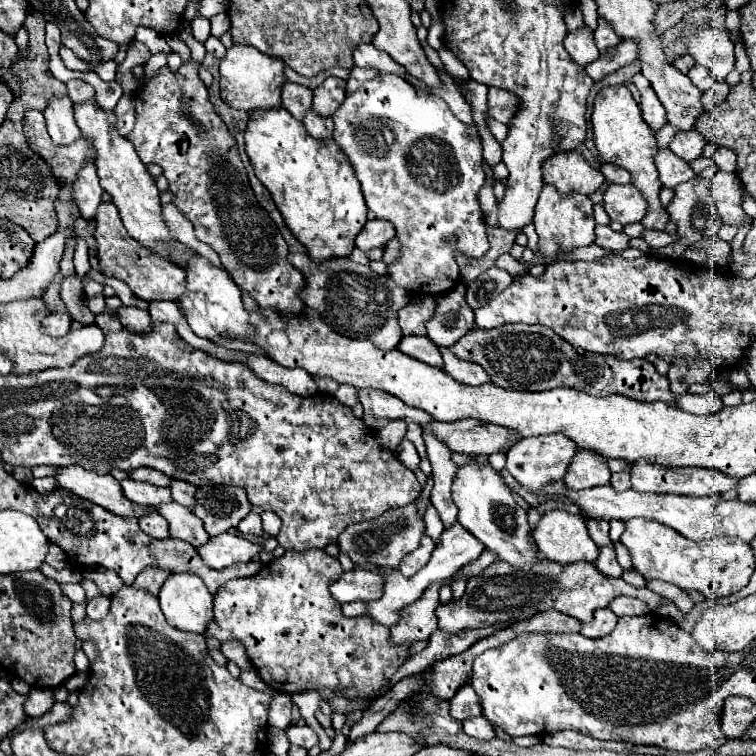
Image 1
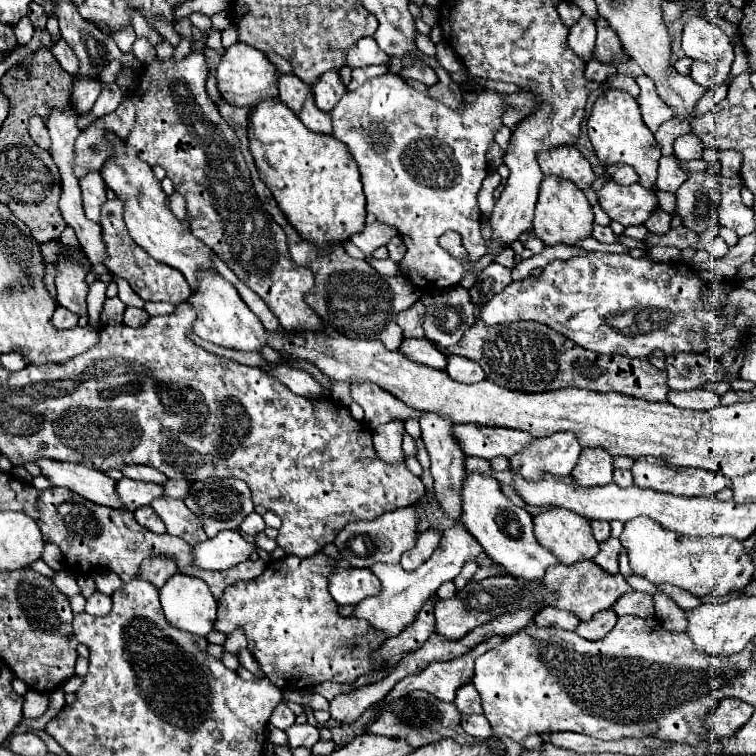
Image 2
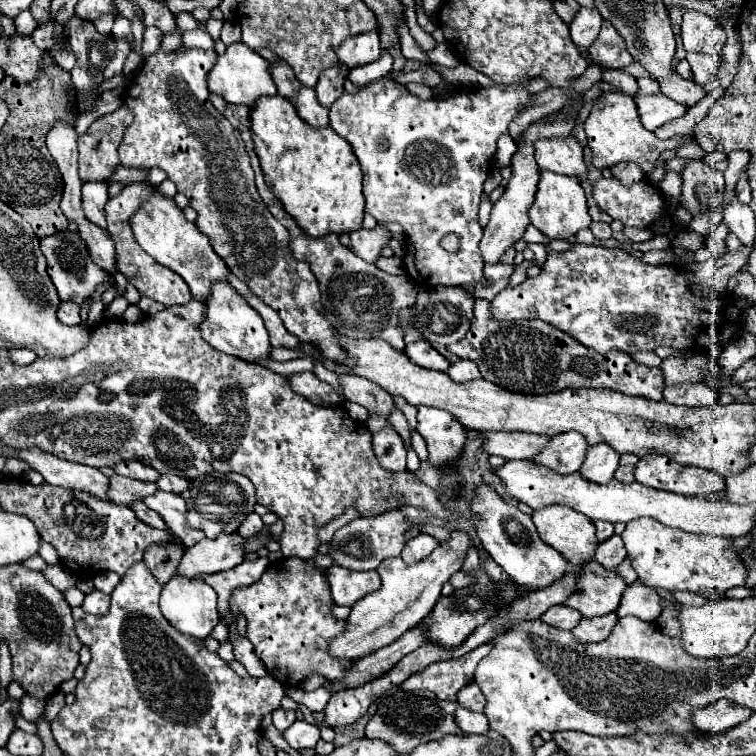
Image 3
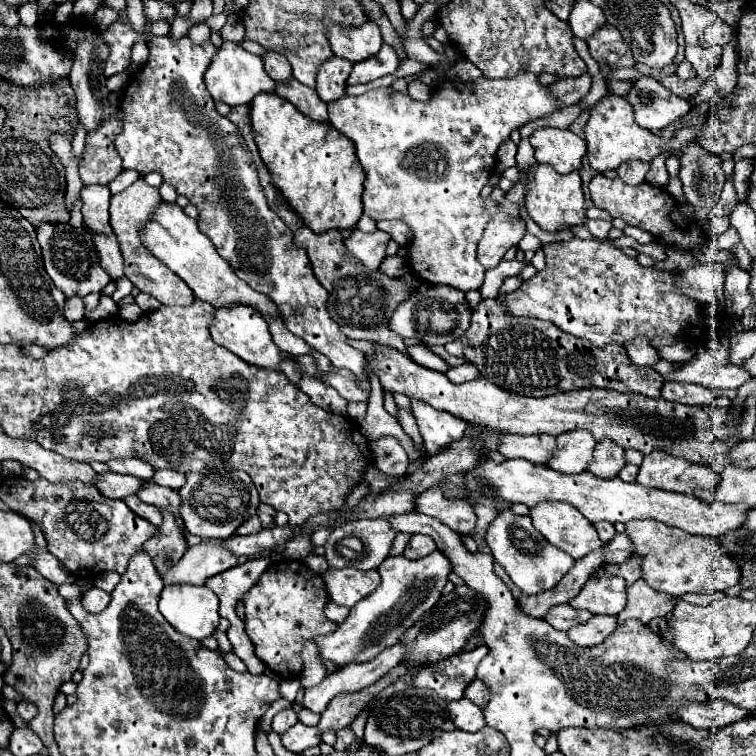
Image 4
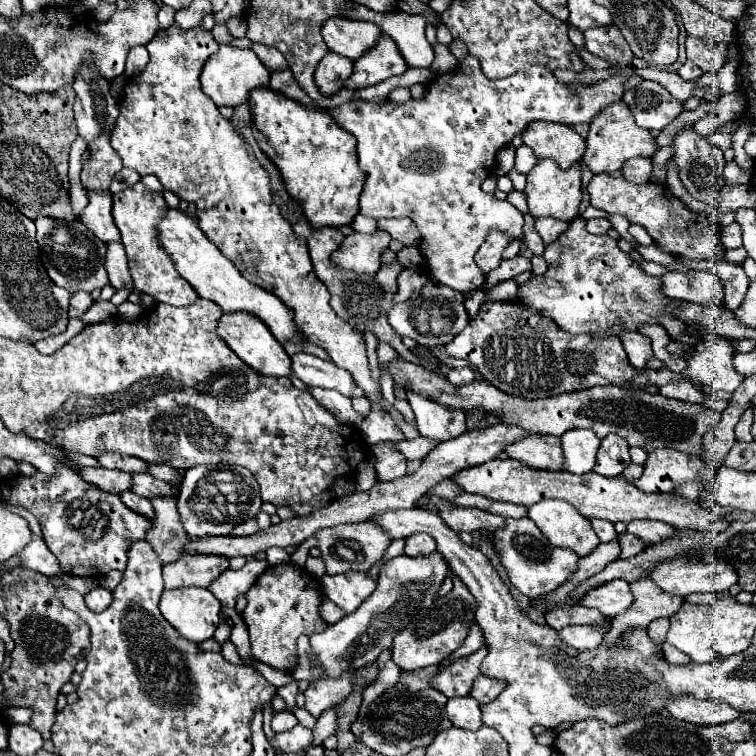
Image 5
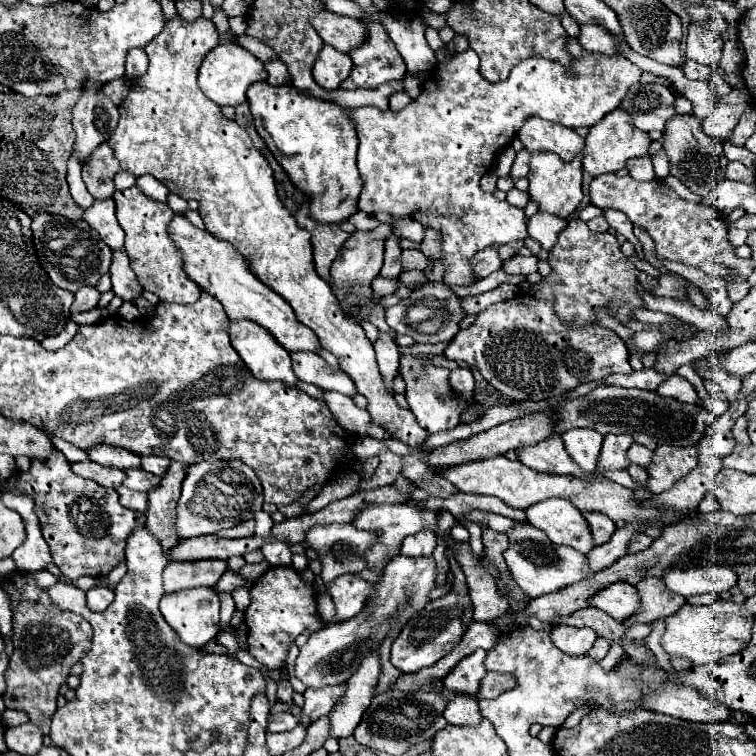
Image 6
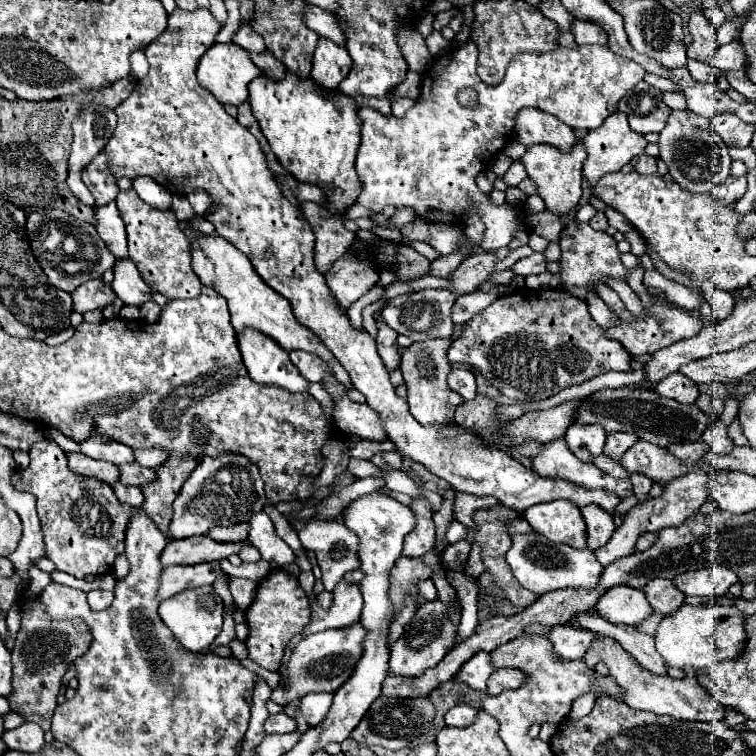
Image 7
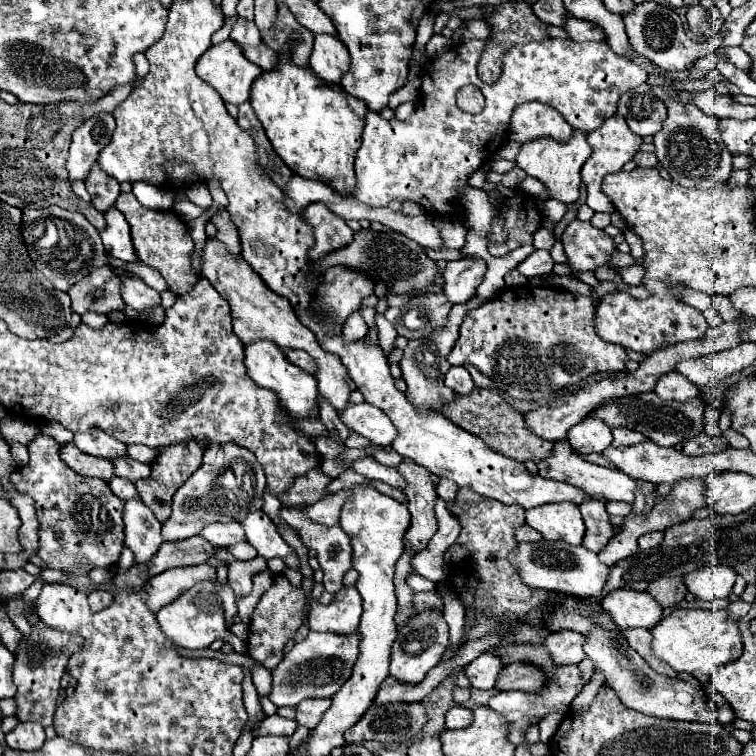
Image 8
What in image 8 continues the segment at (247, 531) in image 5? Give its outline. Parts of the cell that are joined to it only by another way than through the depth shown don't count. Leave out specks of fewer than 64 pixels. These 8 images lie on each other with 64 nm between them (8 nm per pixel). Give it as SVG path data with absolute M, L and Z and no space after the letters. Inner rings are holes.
M228 522L228 524L208 524L198 536L208 540L216 548L226 548L230 544L246 540L242 534L242 526L238 522Z

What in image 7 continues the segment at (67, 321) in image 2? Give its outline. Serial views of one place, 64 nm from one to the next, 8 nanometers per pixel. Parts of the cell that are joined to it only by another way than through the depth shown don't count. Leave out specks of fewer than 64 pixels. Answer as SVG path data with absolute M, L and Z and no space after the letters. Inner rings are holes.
M94 278L94 280L80 284L72 292L72 300L74 300L74 312L84 314L88 310L106 308L108 304L112 304L116 300L116 294L110 284L104 284L102 278Z

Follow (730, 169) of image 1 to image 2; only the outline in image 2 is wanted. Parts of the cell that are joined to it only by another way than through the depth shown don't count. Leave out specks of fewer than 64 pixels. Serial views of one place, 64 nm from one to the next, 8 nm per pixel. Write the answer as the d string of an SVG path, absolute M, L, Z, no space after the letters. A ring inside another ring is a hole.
M735 150L719 151L719 162L721 163L721 175L724 177L732 177L738 175L741 168L742 155Z

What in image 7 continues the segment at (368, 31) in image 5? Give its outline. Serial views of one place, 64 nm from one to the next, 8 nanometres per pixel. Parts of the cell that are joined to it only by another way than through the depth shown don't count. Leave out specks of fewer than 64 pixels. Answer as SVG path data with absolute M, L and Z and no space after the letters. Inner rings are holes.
M310 2L304 4L304 10L302 10L302 20L306 22L306 26L310 30L314 30L318 36L324 36L324 38L330 38L334 40L336 44L342 44L346 42L346 38L342 38L342 26L338 26L338 20L334 18L332 12L328 10L322 10Z

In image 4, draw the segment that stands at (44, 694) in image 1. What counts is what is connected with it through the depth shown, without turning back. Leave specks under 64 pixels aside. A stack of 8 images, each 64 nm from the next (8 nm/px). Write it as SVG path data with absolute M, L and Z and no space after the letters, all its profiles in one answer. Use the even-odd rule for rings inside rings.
M18 702L18 708L16 708L18 716L24 720L24 722L30 722L36 714L36 706L30 704L30 702Z

